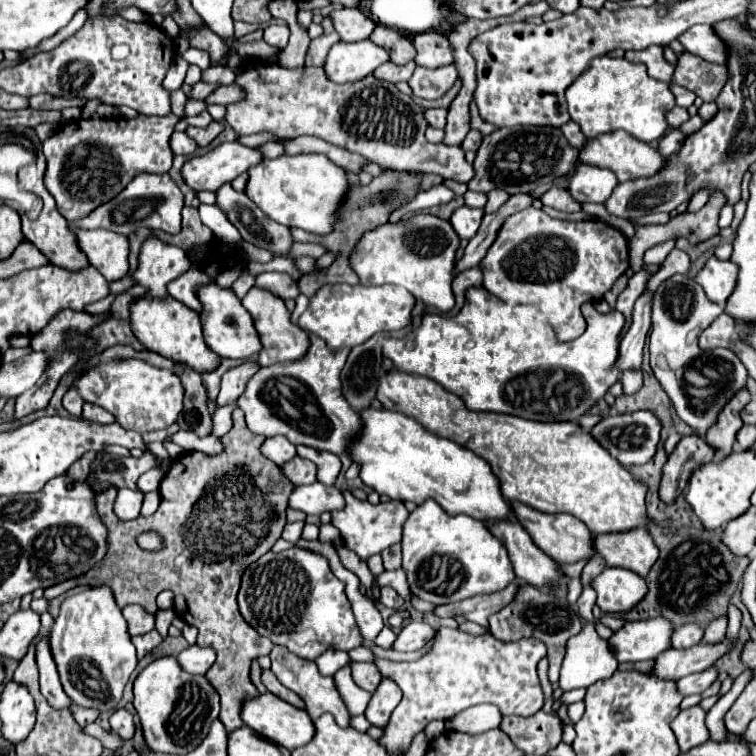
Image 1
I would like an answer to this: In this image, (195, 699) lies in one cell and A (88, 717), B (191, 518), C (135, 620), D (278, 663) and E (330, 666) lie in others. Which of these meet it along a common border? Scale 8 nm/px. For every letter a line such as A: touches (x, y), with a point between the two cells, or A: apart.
A: apart
B: touches (216, 692)
C: apart
D: apart
E: apart

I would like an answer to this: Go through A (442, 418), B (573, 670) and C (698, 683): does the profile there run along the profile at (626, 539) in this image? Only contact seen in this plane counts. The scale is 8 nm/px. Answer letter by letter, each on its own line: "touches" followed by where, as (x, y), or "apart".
A: touches (619, 531)
B: touches (602, 558)
C: apart

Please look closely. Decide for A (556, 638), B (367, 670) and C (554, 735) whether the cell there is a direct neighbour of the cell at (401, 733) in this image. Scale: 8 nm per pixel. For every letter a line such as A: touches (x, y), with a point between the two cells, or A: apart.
A: touches (520, 639)
B: touches (378, 669)
C: touches (521, 716)

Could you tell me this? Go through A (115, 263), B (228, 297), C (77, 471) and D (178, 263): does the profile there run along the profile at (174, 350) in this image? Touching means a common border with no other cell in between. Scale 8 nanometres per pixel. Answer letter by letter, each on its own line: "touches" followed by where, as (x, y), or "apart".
A: apart
B: touches (204, 339)
C: apart
D: touches (157, 296)

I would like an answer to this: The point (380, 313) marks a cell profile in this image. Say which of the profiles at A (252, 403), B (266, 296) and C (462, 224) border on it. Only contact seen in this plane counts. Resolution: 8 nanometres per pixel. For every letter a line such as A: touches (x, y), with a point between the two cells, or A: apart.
A: touches (326, 343)
B: touches (302, 329)
C: touches (392, 284)

